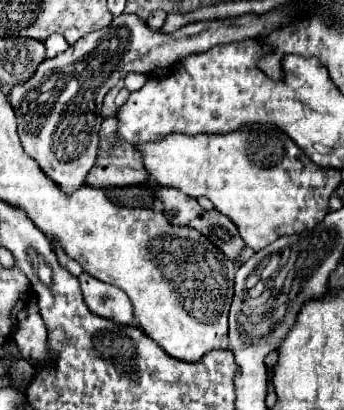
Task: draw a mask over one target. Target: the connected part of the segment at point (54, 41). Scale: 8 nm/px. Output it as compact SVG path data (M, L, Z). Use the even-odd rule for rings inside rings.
M60 34L48 36L44 44L46 44L46 56L48 58L52 58L52 56L56 56L56 54L60 54L60 52L64 52L68 48L68 42Z

